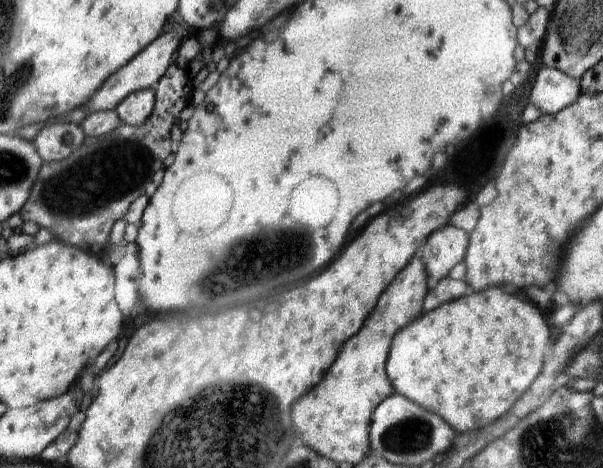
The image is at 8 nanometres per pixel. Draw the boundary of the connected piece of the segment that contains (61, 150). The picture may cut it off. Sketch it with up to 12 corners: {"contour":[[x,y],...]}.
{"contour":[[49,122],[32,141],[43,163],[68,158],[85,134]]}

